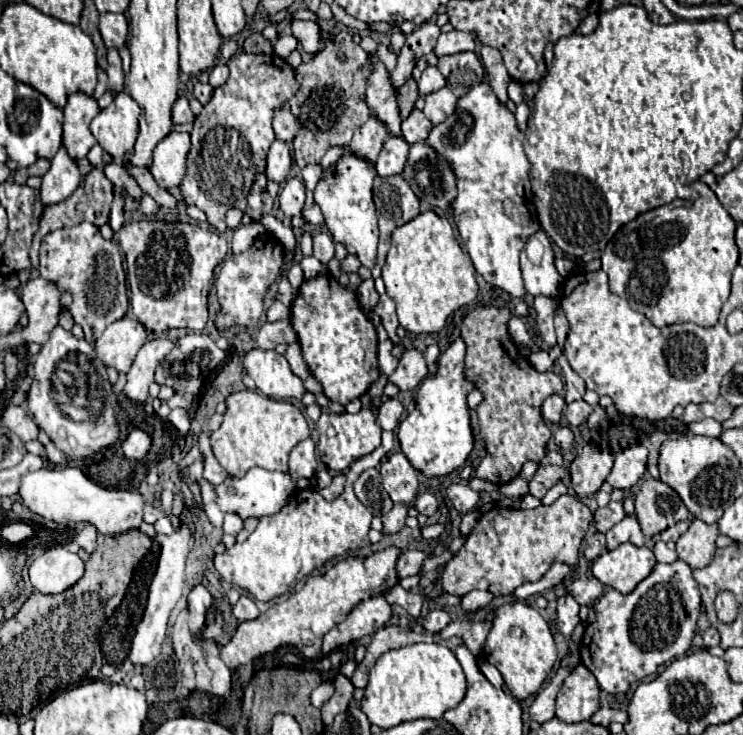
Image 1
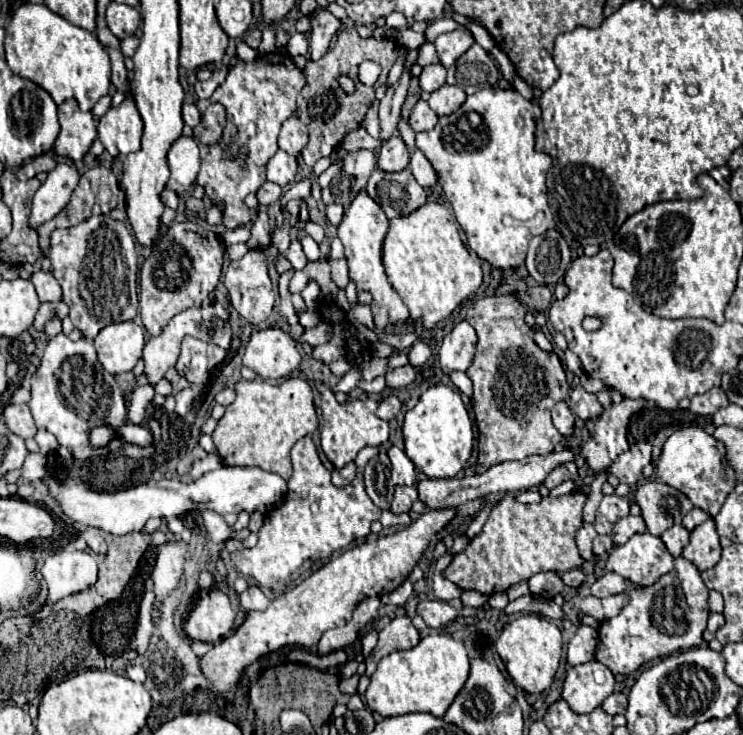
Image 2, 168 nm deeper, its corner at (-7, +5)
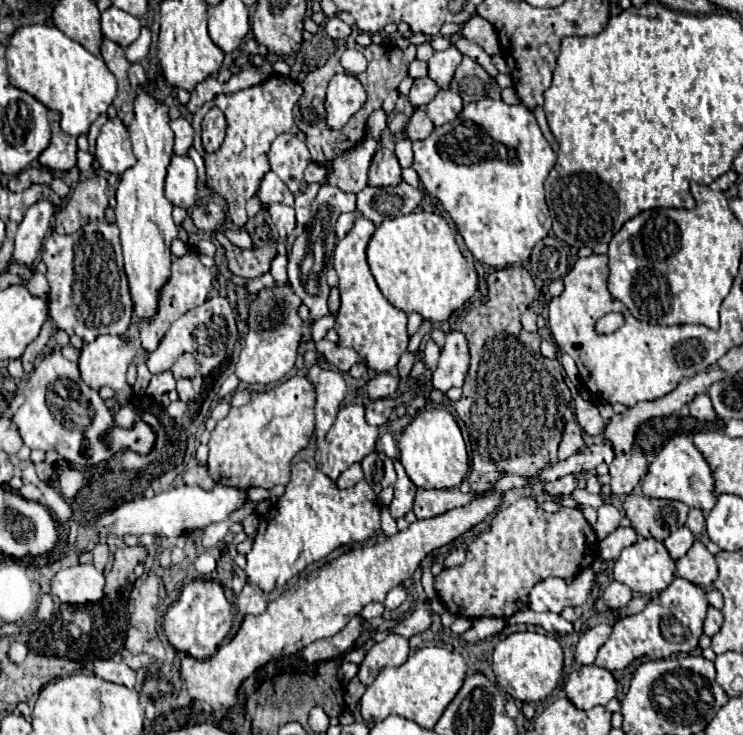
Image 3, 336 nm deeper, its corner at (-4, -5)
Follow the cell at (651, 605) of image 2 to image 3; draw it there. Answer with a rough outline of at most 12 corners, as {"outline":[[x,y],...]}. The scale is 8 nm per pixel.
{"outline":[[684,578],[622,618],[594,664],[698,648],[706,592]]}

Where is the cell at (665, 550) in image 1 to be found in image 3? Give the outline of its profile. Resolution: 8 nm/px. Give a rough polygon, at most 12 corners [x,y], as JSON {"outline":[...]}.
{"outline":[[686,526],[664,540],[670,558],[678,560],[696,540]]}

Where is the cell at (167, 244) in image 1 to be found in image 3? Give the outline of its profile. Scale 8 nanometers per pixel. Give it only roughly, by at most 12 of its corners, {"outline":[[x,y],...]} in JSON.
{"outline":[[198,250],[172,258],[158,310],[138,322],[142,348],[152,352],[166,330],[204,304],[212,272]]}

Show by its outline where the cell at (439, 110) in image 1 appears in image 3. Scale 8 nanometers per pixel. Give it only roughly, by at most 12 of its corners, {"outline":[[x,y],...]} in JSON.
{"outline":[[440,90],[426,106],[434,126],[452,122],[462,112],[462,98]]}

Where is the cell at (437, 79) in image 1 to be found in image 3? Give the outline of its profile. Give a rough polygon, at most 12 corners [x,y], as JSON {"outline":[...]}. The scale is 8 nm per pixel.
{"outline":[[432,78],[414,80],[408,98],[414,108],[426,106],[438,94]]}

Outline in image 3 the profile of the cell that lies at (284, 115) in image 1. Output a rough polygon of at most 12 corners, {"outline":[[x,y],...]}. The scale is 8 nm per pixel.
{"outline":[[280,134],[268,152],[272,172],[298,192],[310,162],[304,140]]}

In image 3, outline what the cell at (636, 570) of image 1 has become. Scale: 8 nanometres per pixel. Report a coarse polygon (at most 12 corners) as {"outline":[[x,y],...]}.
{"outline":[[638,538],[614,562],[614,580],[658,594],[674,578],[662,542]]}

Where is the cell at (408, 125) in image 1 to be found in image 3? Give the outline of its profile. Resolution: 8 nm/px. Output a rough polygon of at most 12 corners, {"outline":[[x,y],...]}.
{"outline":[[416,110],[406,124],[408,138],[426,140],[434,124],[424,110]]}

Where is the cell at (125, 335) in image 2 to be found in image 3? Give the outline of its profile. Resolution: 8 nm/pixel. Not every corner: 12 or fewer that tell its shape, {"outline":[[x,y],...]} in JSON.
{"outline":[[100,336],[82,348],[84,382],[116,390],[126,404],[132,388],[126,370],[136,358],[134,342]]}

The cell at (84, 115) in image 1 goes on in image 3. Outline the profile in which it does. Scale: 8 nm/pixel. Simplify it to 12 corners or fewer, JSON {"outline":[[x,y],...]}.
{"outline":[[50,110],[52,142],[40,164],[48,170],[76,166],[76,136],[60,128],[60,114]]}

